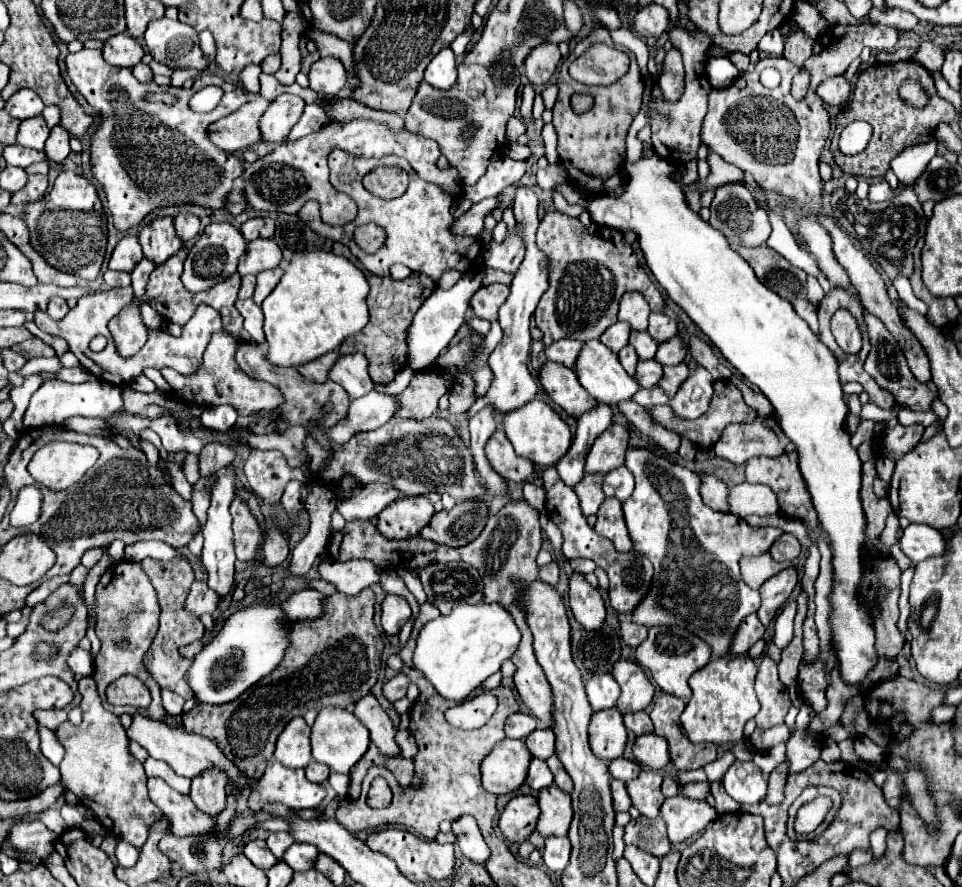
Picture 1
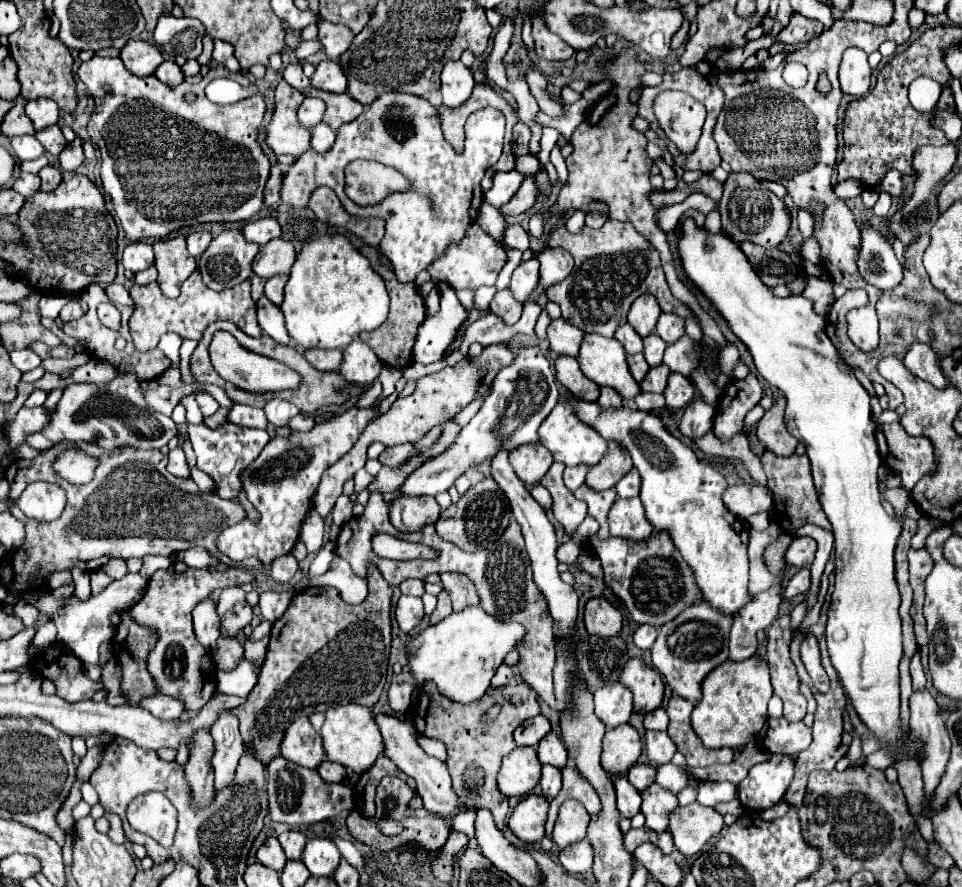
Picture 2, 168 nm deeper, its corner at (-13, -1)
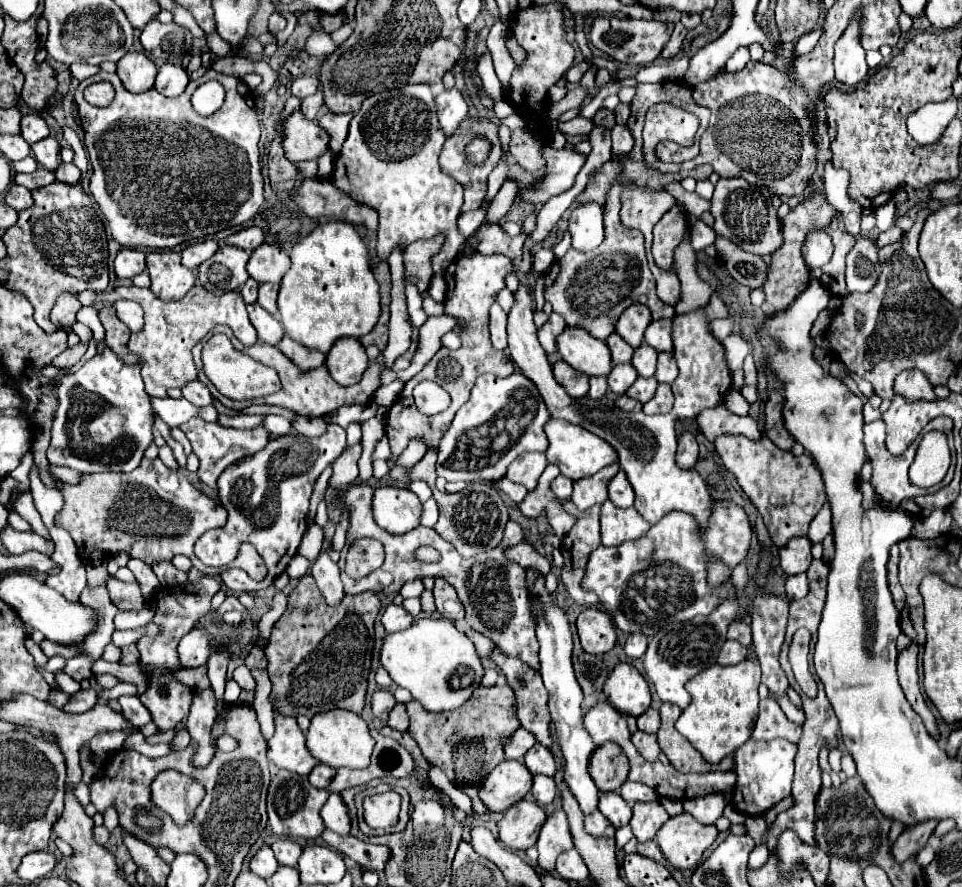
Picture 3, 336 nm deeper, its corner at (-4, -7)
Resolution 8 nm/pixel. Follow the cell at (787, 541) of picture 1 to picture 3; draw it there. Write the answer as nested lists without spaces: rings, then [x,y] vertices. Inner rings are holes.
[[[791,538],[783,548],[779,548],[779,558],[787,576],[807,572],[811,564],[811,542],[807,538]]]

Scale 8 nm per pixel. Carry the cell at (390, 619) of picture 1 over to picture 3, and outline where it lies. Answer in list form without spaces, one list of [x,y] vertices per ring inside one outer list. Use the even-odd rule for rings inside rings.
[[[389,604],[381,616],[381,622],[387,632],[401,632],[413,624],[413,616],[403,606]]]

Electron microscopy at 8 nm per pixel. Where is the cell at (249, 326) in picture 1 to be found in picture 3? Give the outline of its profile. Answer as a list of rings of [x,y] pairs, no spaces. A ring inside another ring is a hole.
[[[249,304],[247,312],[249,312],[251,324],[257,330],[259,340],[265,342],[265,344],[277,346],[281,342],[281,338],[283,338],[283,326],[281,326],[281,322],[275,316],[271,316],[267,310],[263,310],[259,304]]]

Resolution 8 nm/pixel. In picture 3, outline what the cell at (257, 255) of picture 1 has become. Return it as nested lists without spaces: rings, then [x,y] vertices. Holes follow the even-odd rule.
[[[261,244],[247,262],[249,276],[259,284],[280,283],[287,270],[289,256],[275,244]]]

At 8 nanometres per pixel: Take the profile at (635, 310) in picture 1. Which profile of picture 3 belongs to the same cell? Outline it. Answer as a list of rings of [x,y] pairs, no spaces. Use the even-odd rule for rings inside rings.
[[[633,304],[621,314],[621,318],[617,320],[615,330],[625,342],[629,342],[629,346],[637,348],[637,346],[641,346],[645,328],[651,324],[651,320],[653,318],[651,318],[651,312],[649,312],[647,306]]]

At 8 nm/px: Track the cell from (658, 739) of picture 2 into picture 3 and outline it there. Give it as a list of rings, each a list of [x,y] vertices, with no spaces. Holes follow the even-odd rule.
[[[635,732],[631,736],[631,742],[635,744],[635,748],[639,750],[639,754],[647,760],[647,762],[655,762],[659,760],[659,754],[661,754],[661,748],[659,748],[659,742],[657,742],[657,736],[655,734],[645,734],[645,732]]]

